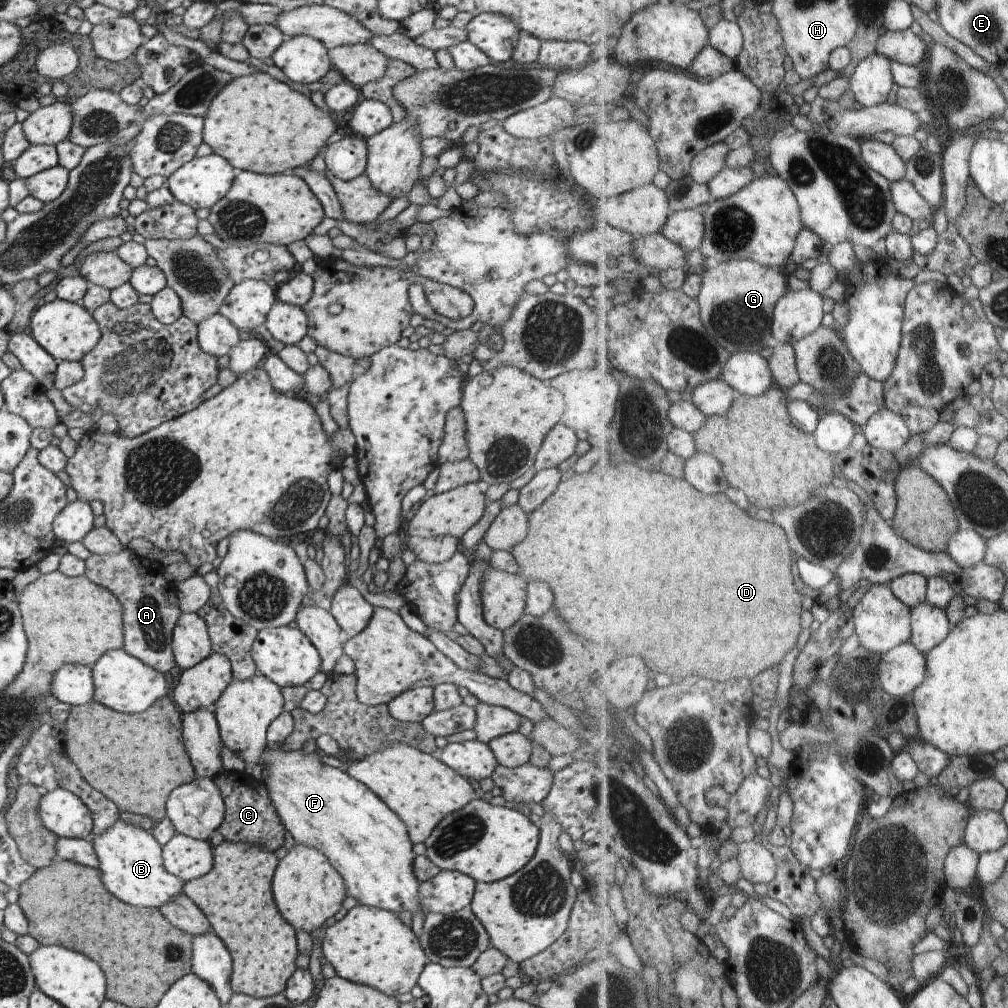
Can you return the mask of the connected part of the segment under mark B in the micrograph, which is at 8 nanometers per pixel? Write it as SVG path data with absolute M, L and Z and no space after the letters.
M118 818L104 832L92 834L90 842L99 860L98 870L104 888L118 900L133 904L134 907L158 909L183 892L184 882L163 867L162 846L153 837L151 830L147 831Z

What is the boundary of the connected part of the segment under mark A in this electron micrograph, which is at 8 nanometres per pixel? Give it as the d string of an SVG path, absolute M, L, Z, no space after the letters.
M128 546L116 554L91 554L85 560L85 575L94 584L107 588L122 604L123 649L165 675L177 665L172 650L172 633L182 612L177 589L164 578L164 570L164 564L151 562Z

